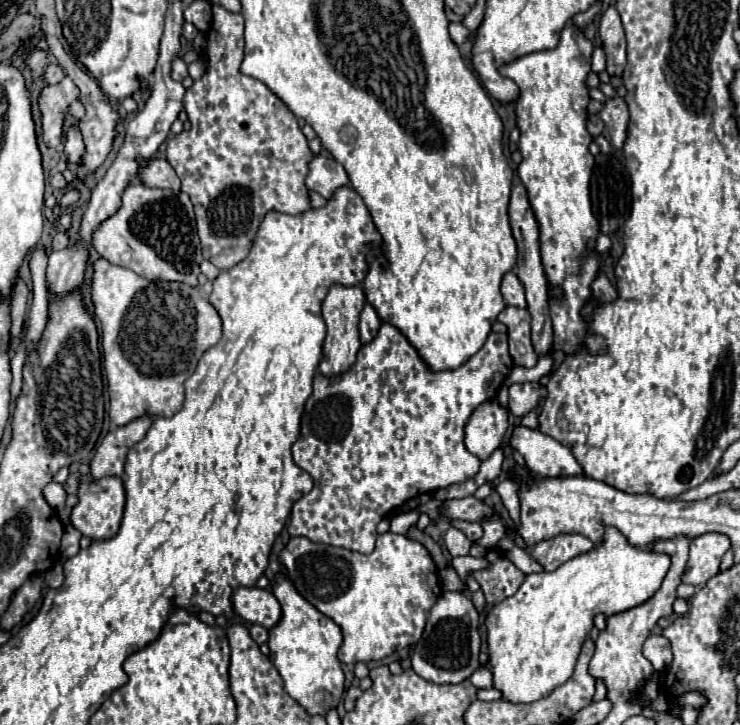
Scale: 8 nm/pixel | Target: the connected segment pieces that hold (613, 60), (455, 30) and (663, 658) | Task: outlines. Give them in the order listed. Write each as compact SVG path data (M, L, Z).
M609 6L603 12L599 22L599 36L603 40L603 50L607 56L609 76L621 76L625 68L625 32L615 6Z
M451 22L449 24L449 32L451 32L451 38L453 38L455 44L463 44L469 38L469 34L471 34L461 22Z
M653 634L643 644L643 656L653 664L655 670L665 672L673 660L671 644L663 634Z

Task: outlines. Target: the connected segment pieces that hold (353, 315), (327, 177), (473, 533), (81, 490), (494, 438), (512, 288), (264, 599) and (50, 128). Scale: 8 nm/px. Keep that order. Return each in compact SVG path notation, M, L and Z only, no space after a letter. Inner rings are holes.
M333 284L323 300L321 312L323 312L323 320L327 324L327 336L323 342L323 360L319 364L319 370L323 376L335 376L335 374L343 374L351 368L357 350L361 348L361 340L359 340L359 312L365 304L365 294L361 290L361 286L343 286L343 284Z
M317 154L309 164L309 176L305 184L309 190L315 190L321 196L331 198L337 188L349 184L349 176L339 162Z
M451 520L453 526L457 526L461 532L469 536L471 542L477 542L483 536L483 528L477 522L465 522L465 520Z
M81 478L77 486L77 506L71 510L71 524L87 538L91 540L107 540L113 538L119 530L121 518L123 518L123 508L125 508L125 490L123 490L123 480L121 478L99 478L97 488L93 480Z
M497 398L483 402L469 418L465 426L465 446L479 460L487 460L497 450L507 432L507 408Z
M507 272L507 274L503 276L501 294L503 294L505 302L511 304L511 306L519 306L519 308L525 308L525 306L527 306L523 284L519 282L519 278L517 278L515 272Z
M237 588L231 596L233 612L251 624L271 628L281 618L281 606L269 590L261 588Z
M65 76L55 86L43 86L39 92L39 112L41 112L41 132L43 142L55 148L63 140L63 122L69 104L79 98L79 88L69 76Z

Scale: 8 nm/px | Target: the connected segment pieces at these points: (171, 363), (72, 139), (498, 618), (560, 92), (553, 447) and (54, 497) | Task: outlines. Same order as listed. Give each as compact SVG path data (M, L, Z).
M97 258L91 266L91 302L95 308L95 318L101 322L109 418L117 426L123 426L145 412L151 416L173 416L173 412L177 412L177 408L183 404L183 382L193 374L193 368L197 366L203 352L221 340L221 318L217 310L199 288L189 284L147 280L123 266L111 264L107 258Z
M71 126L69 130L67 130L67 134L65 134L65 154L67 154L67 158L71 160L71 162L81 162L81 156L83 156L83 152L85 152L85 144L83 144L83 140L81 140L81 132L79 132L79 128L75 128L75 126Z
M605 528L603 544L593 548L593 552L581 554L553 572L529 574L519 590L503 602L495 604L485 618L489 646L487 666L493 674L493 688L497 688L501 692L501 698L511 704L531 704L547 698L557 686L565 684L571 678L583 640L589 636L589 630L593 626L593 616L599 612L611 616L651 598L659 590L669 564L671 560L667 554L633 548L627 544L619 530Z
M569 24L561 32L559 46L553 50L533 52L521 56L509 64L499 66L499 72L511 78L519 86L519 96L515 100L515 122L521 132L519 150L521 150L521 164L517 174L527 188L531 208L541 228L541 262L545 266L547 280L563 288L561 300L551 300L551 318L555 328L553 348L561 348L563 352L575 352L581 342L589 346L591 352L605 352L605 342L599 336L587 336L585 322L579 316L581 306L589 300L589 284L599 270L599 256L593 252L593 244L599 234L599 224L591 212L589 202L589 180L593 170L593 156L589 152L589 144L593 142L591 134L585 128L588 119L589 94L585 86L585 78L591 70L591 56L593 56L593 42L585 38L583 30Z
M521 424L515 426L509 446L513 446L525 458L527 468L537 476L583 474L571 450L539 430L531 430Z
M51 482L43 488L43 496L47 500L47 504L53 508L53 510L63 510L65 508L65 490L61 484L57 482Z

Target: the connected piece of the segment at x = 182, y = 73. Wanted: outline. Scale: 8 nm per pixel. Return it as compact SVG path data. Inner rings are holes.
M173 58L171 62L171 78L182 81L187 76L187 64L183 62L183 58Z

